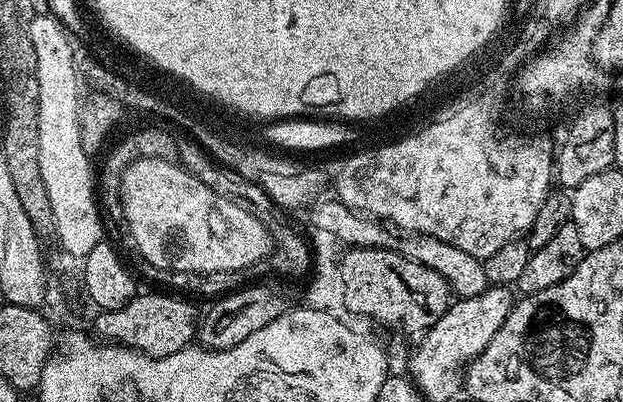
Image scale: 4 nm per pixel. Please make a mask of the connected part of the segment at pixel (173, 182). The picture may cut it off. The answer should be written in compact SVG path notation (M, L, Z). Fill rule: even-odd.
M137 159L126 170L121 188L123 226L129 229L137 250L148 265L160 270L174 270L188 274L207 272L231 272L245 270L260 258L271 254L269 229L258 218L253 217L244 206L232 198L221 198L207 188L203 180L188 174L185 167L167 159Z

